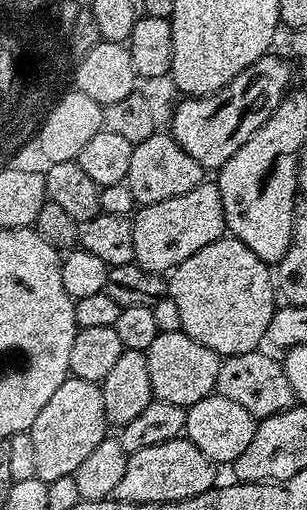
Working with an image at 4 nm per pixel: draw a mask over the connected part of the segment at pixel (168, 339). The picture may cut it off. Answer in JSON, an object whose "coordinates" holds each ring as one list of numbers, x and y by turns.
{"coordinates":[[182,330,158,333,154,342,150,342,147,353,150,362,150,386,155,399,187,409,194,402,216,392,221,357]]}

